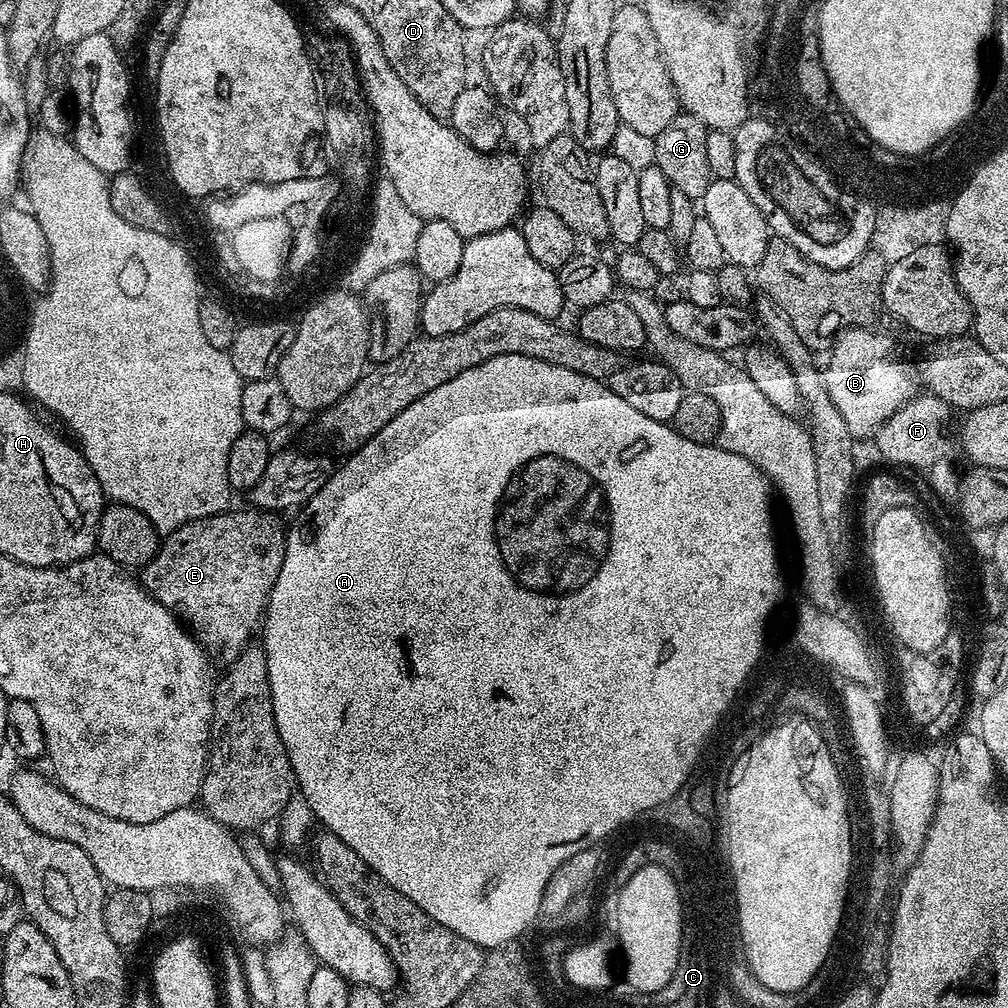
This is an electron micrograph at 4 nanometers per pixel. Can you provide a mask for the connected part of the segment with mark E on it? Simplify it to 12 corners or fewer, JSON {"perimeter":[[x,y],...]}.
{"perimeter":[[219,512],[167,533],[144,588],[213,661],[249,647],[286,524]]}

